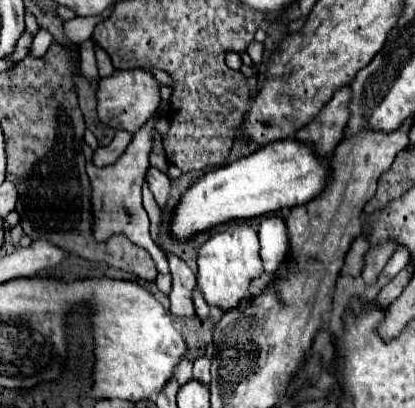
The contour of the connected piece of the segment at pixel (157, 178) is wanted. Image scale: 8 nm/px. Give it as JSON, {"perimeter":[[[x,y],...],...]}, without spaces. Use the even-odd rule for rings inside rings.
{"perimeter":[[[150,167],[148,175],[146,175],[146,183],[148,183],[156,203],[160,207],[164,207],[166,201],[168,201],[168,195],[170,195],[170,179],[168,179],[168,175],[158,171],[158,169],[154,169],[154,167]]]}

